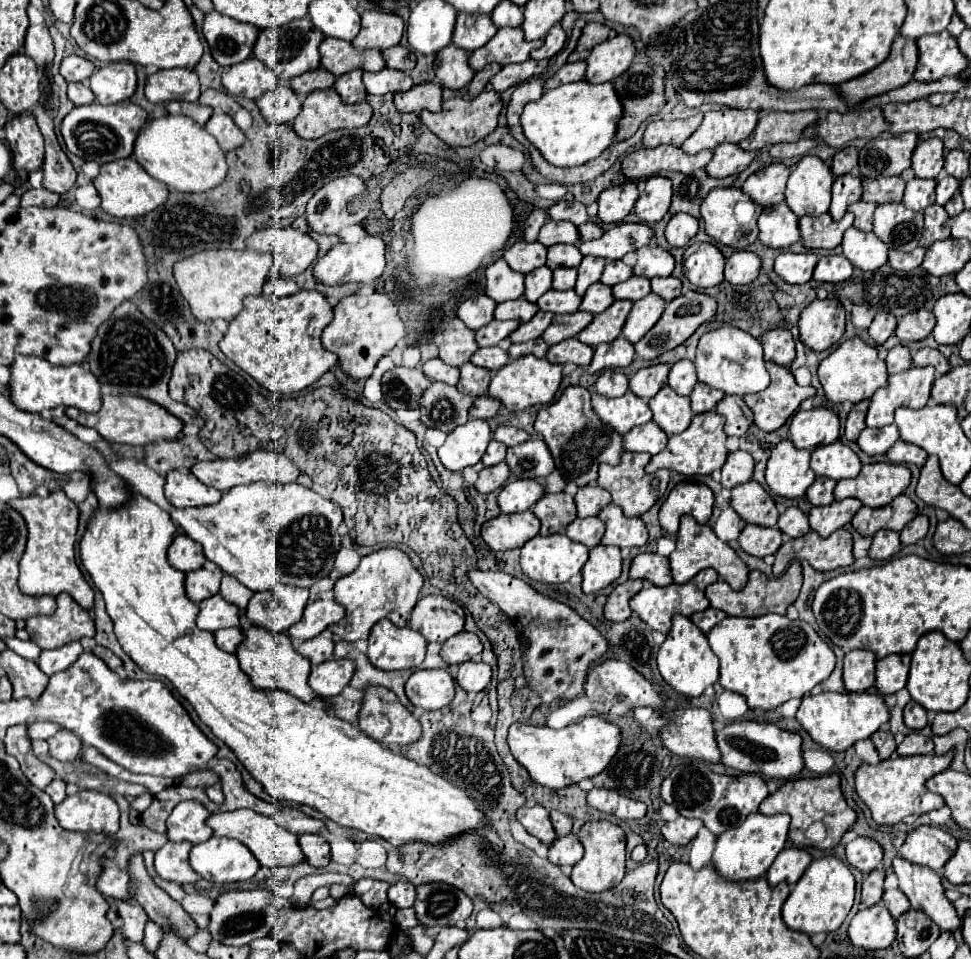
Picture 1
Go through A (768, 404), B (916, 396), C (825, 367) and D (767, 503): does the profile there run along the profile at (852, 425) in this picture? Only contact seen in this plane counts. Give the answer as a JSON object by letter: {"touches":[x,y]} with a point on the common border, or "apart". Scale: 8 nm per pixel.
{"A":"apart","B":{"touches":[866,413]},"C":{"touches":[861,400]},"D":"apart"}

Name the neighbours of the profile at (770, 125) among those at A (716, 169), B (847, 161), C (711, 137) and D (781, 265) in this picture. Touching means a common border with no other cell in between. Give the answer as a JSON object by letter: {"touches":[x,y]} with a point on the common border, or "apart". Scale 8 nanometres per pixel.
{"A":{"touches":[745,150]},"B":"apart","C":{"touches":[755,126]},"D":"apart"}

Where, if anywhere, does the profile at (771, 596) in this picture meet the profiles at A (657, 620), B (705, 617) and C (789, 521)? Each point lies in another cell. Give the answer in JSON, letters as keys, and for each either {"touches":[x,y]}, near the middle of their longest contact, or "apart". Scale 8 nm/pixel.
{"A":{"touches":[705,590]},"B":{"touches":[719,609]},"C":"apart"}

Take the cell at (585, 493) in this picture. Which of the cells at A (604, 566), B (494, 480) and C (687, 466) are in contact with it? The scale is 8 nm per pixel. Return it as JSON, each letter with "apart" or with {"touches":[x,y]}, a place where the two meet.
{"A":"apart","B":"apart","C":"apart"}

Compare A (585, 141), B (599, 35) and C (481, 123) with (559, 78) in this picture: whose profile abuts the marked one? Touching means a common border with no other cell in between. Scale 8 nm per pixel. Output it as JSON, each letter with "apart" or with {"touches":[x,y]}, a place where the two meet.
{"A":{"touches":[563,84]},"B":{"touches":[576,61]},"C":"apart"}

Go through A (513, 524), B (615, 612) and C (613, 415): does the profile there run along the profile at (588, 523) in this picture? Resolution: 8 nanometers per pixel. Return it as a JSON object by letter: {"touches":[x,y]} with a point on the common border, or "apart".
{"A":"apart","B":"apart","C":"apart"}

